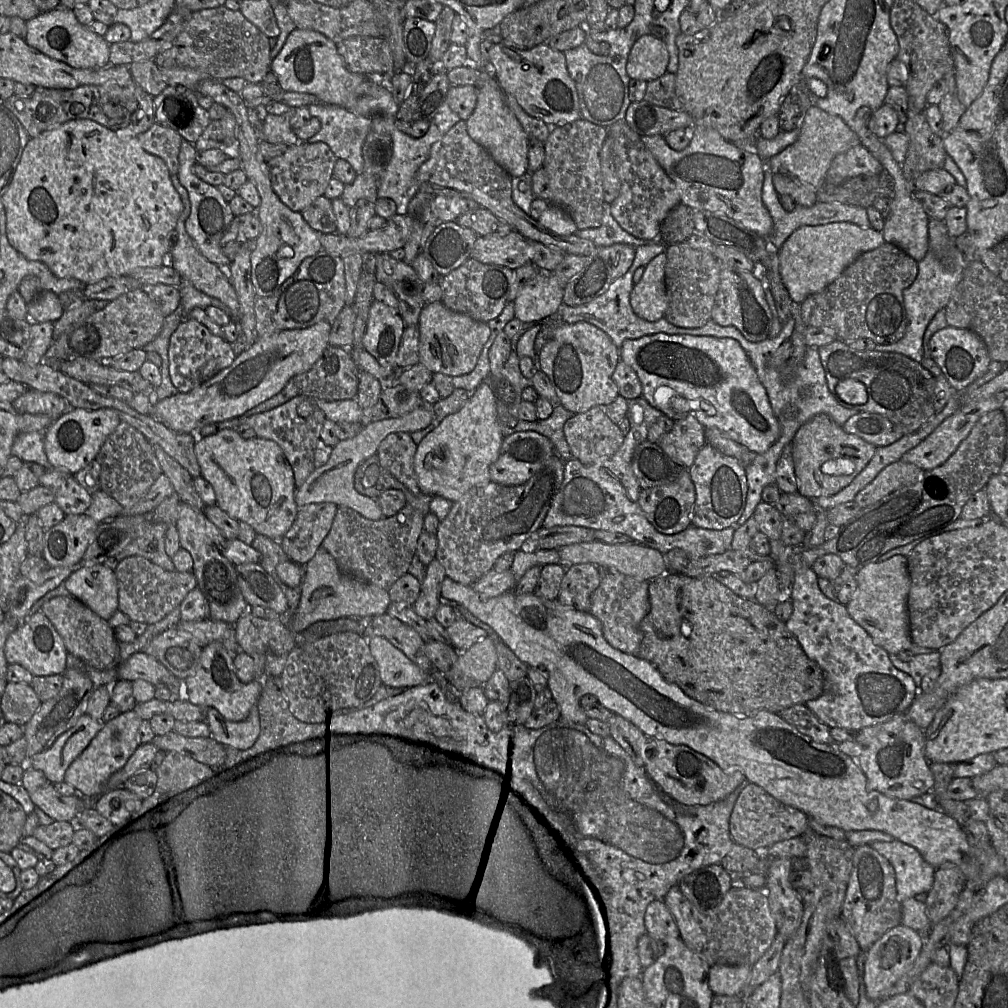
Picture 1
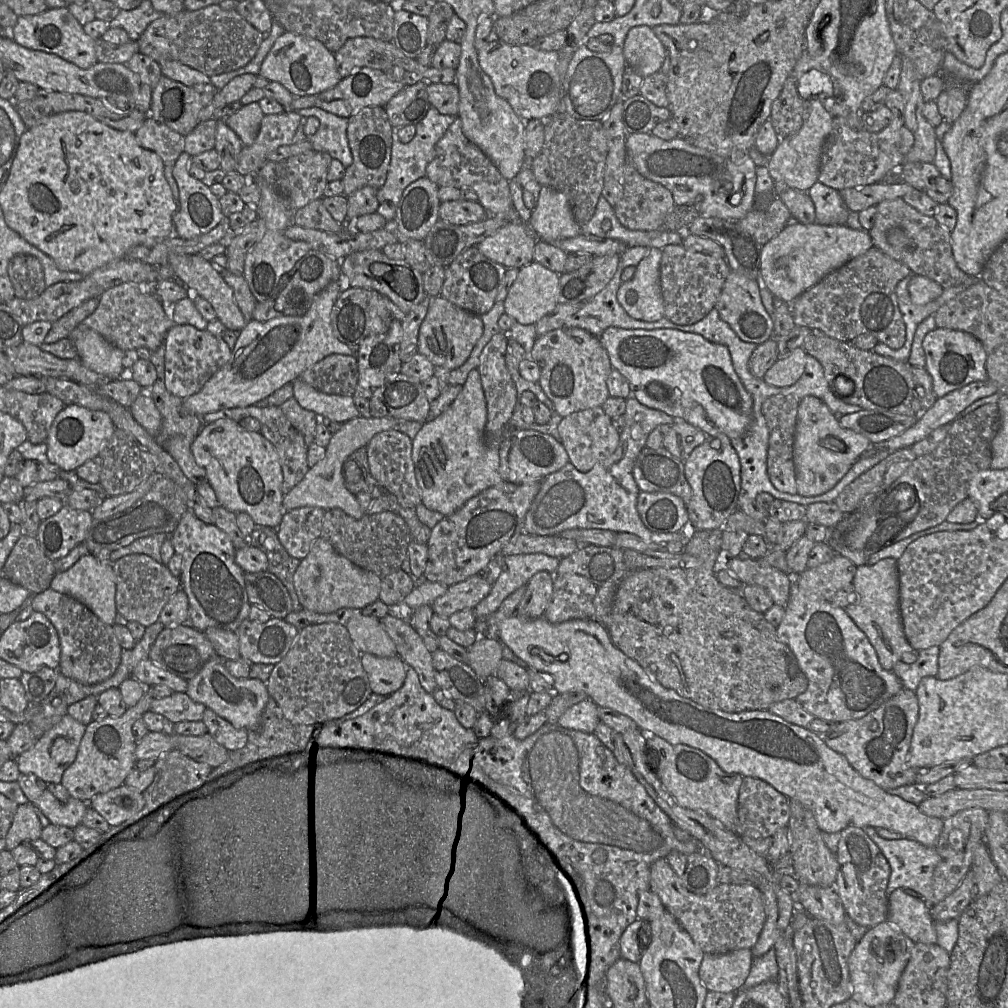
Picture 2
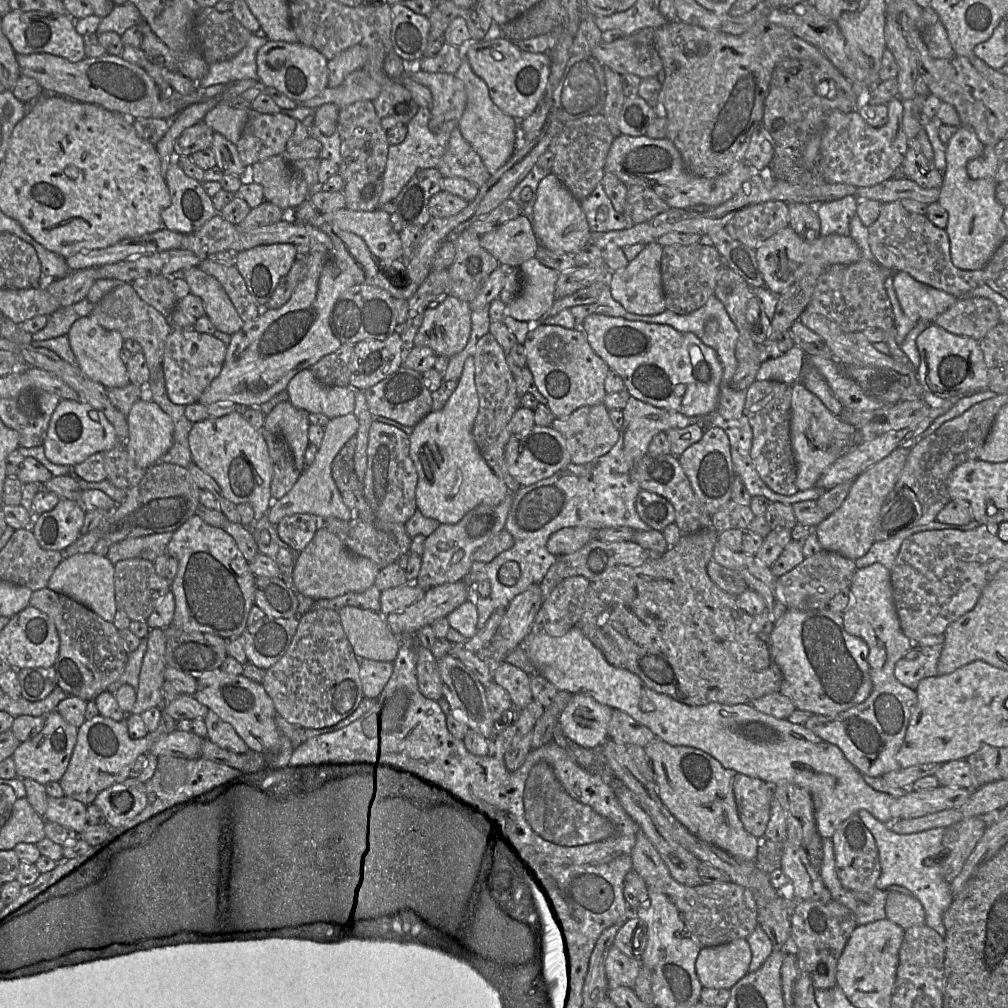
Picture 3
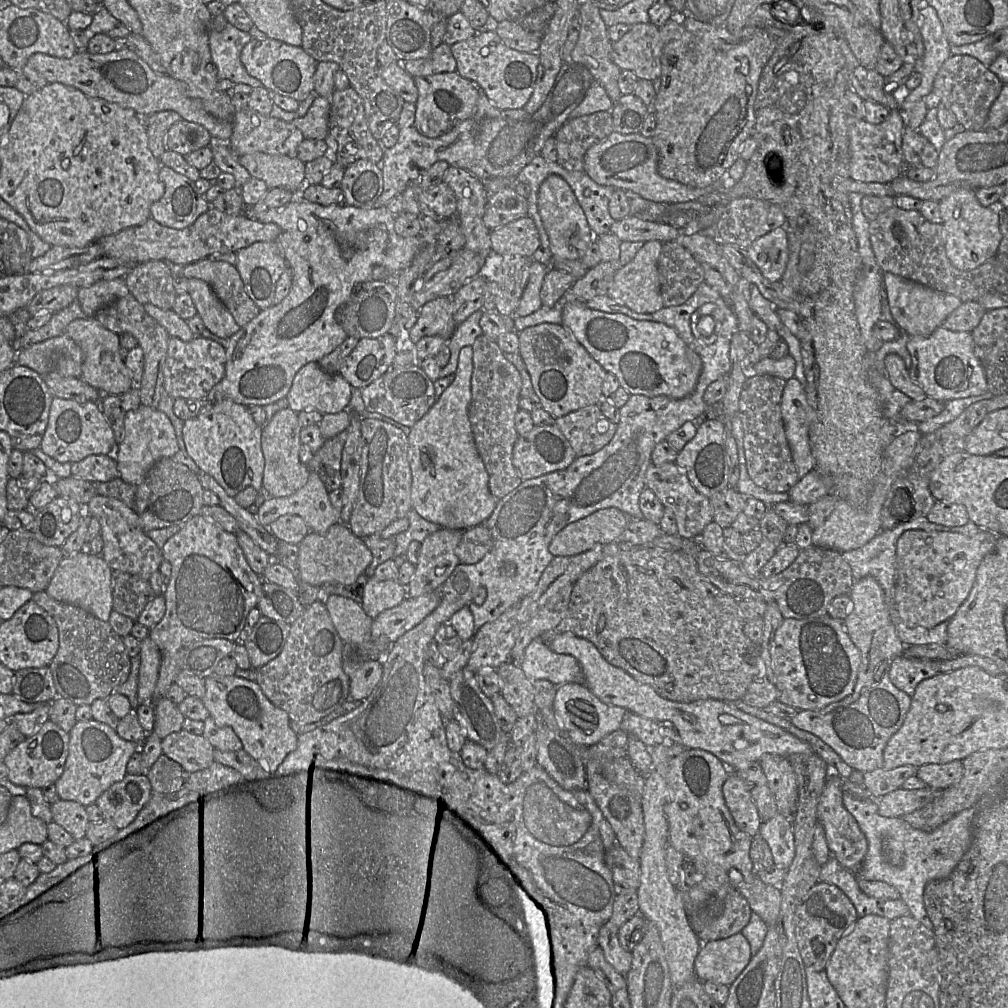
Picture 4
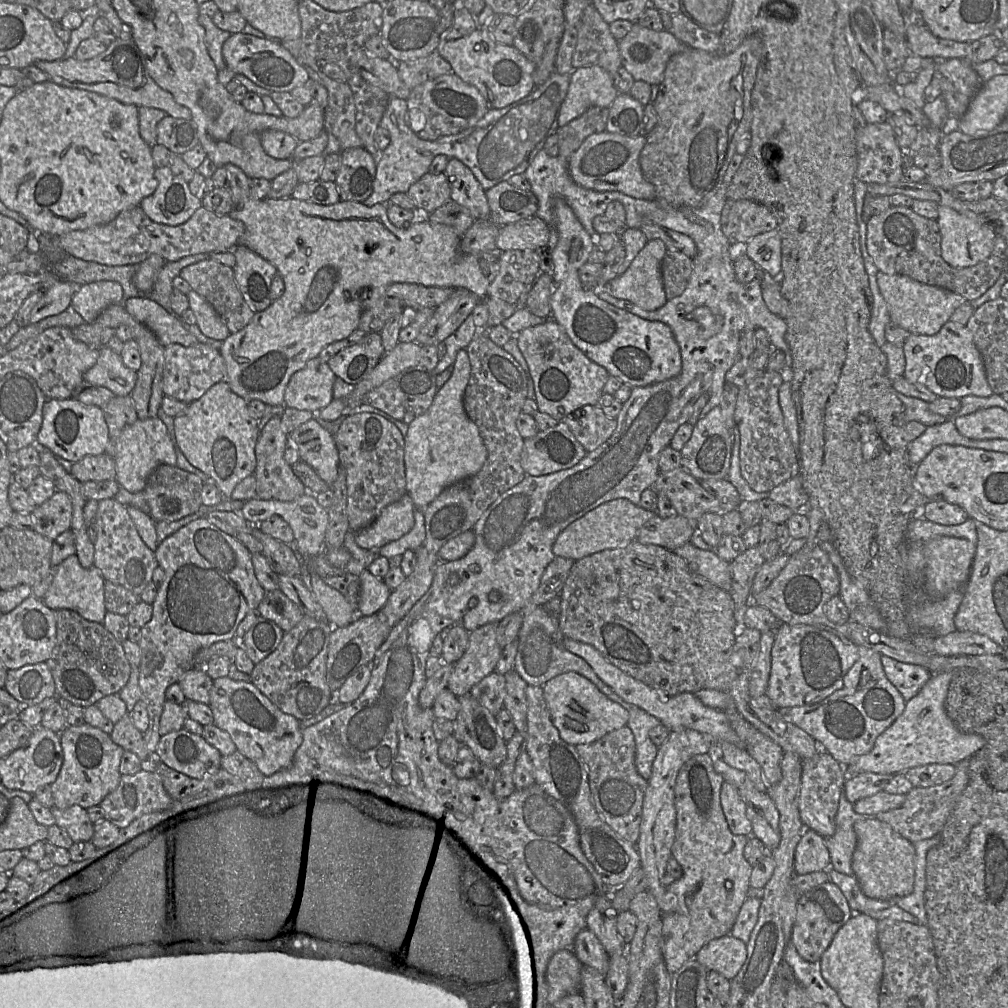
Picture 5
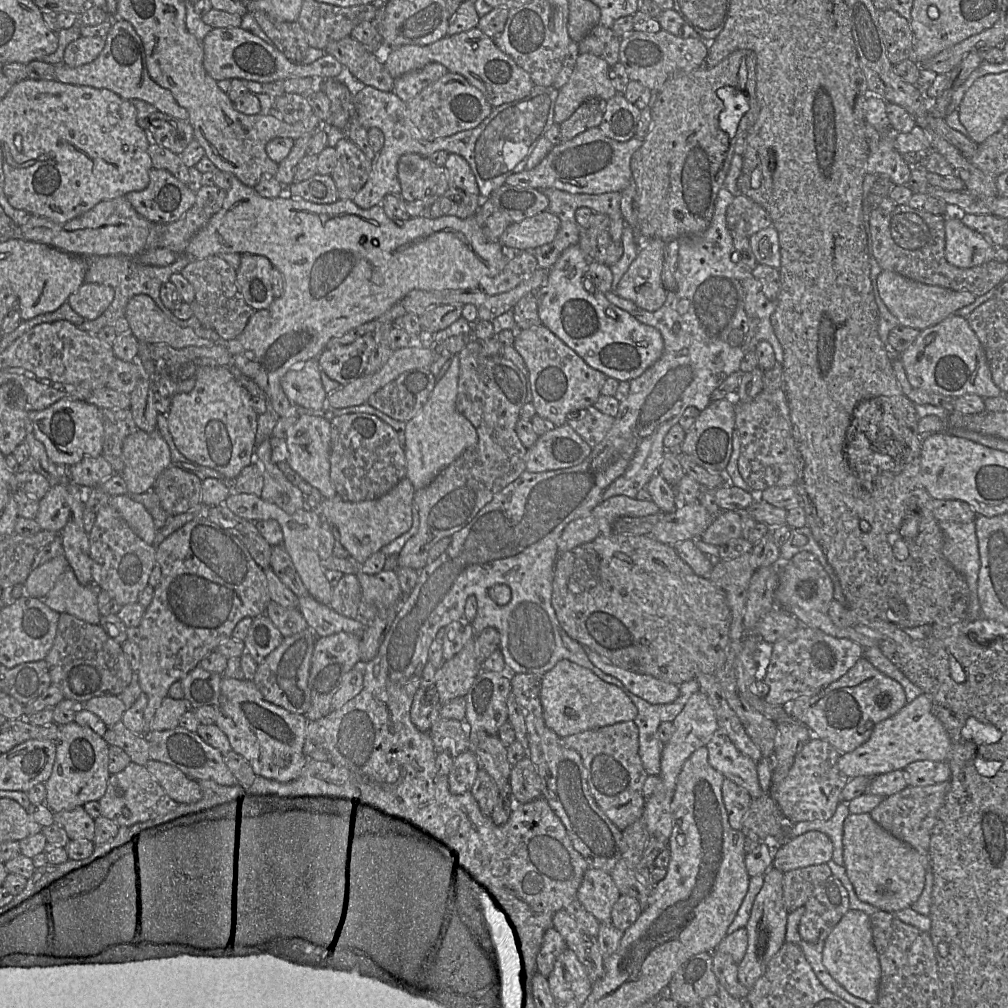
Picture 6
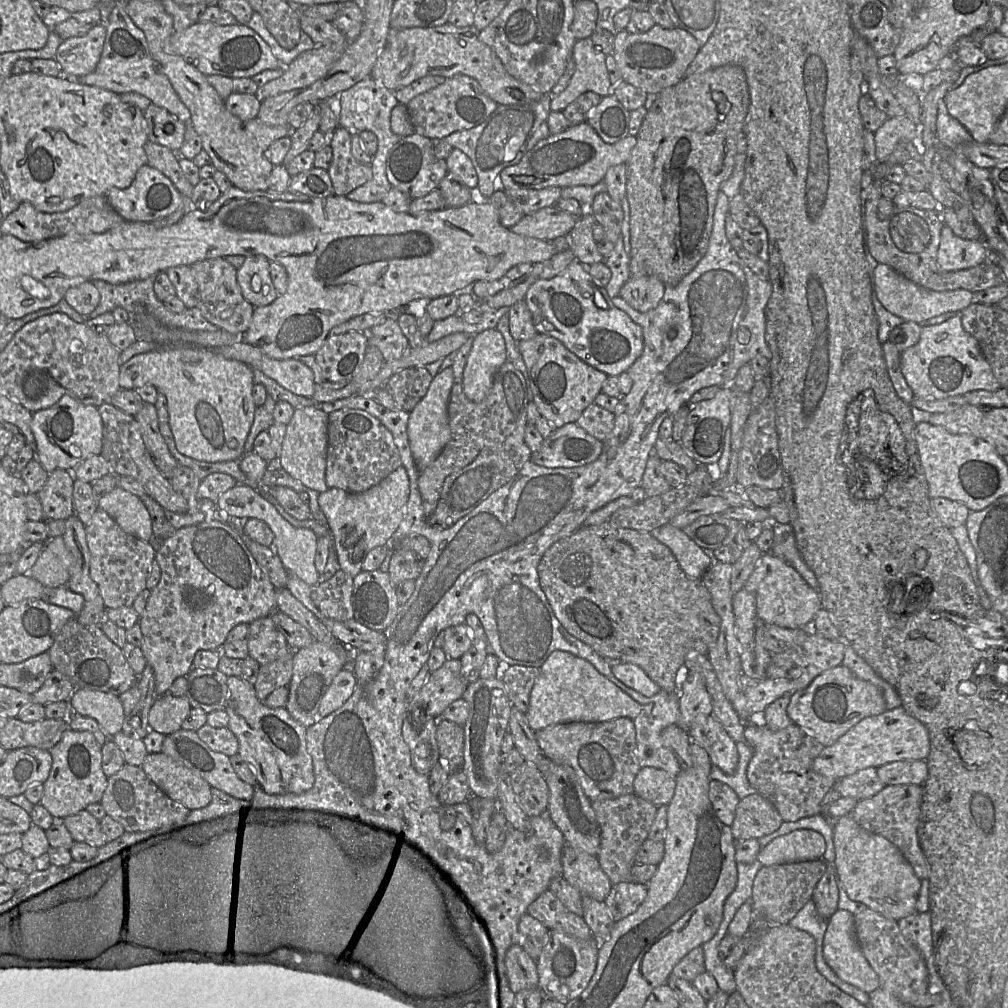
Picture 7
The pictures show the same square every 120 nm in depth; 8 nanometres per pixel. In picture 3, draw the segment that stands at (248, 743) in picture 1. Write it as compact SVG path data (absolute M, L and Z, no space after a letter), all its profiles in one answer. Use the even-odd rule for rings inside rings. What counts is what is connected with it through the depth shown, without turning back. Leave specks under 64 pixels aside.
M209 710L204 718L207 727L207 738L220 748L232 752L245 754L249 748L245 741L238 735L231 724L223 721L217 714Z

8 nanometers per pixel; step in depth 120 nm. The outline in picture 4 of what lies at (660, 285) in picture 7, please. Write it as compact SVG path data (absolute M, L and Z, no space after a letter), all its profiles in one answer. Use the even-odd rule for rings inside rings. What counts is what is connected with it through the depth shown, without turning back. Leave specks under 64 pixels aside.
M655 240L645 242L628 264L616 270L613 281L607 290L607 295L618 304L624 305L637 313L653 313L663 308L658 273L658 259L662 244Z

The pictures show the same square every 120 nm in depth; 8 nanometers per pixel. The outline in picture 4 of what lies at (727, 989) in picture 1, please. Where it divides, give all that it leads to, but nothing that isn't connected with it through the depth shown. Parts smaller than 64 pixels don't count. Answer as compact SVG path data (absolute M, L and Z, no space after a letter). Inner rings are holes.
M741 933L703 942L694 962L695 974L702 982L730 986L746 968L751 957L750 945Z

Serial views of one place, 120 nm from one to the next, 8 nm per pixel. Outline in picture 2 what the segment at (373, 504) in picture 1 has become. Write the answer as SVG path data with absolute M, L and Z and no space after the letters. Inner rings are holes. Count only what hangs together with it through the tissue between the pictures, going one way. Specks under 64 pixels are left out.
M361 415L343 423L342 427L332 434L329 444L326 446L324 457L314 466L310 467L303 479L284 495L282 506L290 511L304 506L319 507L324 510L339 508L355 519L364 515L356 496L344 485L343 464L354 451L361 447L367 447L370 440L377 433L395 429L398 420L393 417L362 417Z

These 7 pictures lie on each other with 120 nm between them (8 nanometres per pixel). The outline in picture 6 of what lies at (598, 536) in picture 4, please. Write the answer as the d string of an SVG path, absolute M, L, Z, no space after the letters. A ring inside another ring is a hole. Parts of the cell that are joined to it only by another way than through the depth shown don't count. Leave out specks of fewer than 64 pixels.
M624 495L611 497L596 506L587 516L570 522L558 540L559 554L591 542L602 534L614 533L613 523L619 517L642 517L659 512L651 501L640 501Z

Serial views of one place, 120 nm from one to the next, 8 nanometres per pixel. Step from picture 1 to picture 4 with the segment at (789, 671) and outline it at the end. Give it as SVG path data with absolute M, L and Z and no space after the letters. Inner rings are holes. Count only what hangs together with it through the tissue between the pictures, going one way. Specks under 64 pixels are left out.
M697 540L685 541L684 547L678 551L660 550L653 546L643 546L627 549L617 555L609 556L596 563L583 573L574 583L567 611L552 632L543 634L540 638L548 641L558 634L573 634L592 642L604 659L613 666L621 668L637 681L651 686L661 697L670 701L690 703L700 700L720 700L736 702L743 700L747 689L761 669L760 645L753 643L743 632L745 619L739 610L739 600L713 585L698 570L696 553L700 549Z

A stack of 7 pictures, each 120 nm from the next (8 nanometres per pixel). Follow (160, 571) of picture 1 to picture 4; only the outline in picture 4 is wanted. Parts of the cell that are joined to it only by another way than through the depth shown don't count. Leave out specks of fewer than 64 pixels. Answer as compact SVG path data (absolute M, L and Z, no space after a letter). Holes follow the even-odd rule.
M112 570L111 593L113 610L137 622L144 608L156 598L149 580Z

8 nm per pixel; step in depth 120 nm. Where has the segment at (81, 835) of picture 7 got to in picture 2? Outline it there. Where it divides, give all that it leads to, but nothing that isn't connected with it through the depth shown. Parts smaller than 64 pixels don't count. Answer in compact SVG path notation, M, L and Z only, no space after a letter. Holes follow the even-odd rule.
M44 790L32 803L53 825L61 825L74 829L82 823L89 806L88 802L70 797L66 802L59 801L49 790Z

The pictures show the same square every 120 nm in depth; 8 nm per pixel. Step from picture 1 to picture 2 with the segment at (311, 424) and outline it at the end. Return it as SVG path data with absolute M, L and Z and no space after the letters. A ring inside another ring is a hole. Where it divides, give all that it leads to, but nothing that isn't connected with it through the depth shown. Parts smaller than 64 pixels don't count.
M250 405L247 407L228 408L207 413L202 416L202 420L204 426L205 424L210 424L223 418L230 418L240 422L247 417L256 418L260 422L260 433L273 444L277 451L283 473L281 491L286 495L303 479L310 467L307 461L308 446L305 444L303 435L293 427L279 406L259 407L257 405Z

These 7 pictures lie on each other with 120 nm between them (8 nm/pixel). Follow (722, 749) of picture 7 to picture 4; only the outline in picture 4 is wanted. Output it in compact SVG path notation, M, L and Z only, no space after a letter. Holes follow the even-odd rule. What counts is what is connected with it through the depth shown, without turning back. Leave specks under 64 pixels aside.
M778 813L773 818L762 822L758 836L770 847L774 864L787 870L795 857L795 840L792 818Z

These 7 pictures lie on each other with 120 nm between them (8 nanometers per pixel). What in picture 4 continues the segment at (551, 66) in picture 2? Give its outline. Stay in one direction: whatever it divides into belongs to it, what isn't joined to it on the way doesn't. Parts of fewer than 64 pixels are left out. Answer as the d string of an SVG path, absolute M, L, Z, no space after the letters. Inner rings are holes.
M494 31L477 32L467 40L451 46L456 72L473 82L501 111L522 109L529 101L537 79L538 53L524 53L507 47Z

